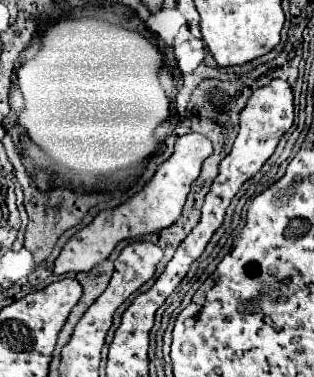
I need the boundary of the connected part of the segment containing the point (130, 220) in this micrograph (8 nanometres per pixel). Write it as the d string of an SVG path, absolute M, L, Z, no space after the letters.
M185 134L177 138L175 142L175 152L173 156L159 166L155 176L149 180L149 184L137 192L133 198L129 198L125 204L113 208L113 210L103 210L95 216L91 224L81 228L71 240L65 244L61 250L59 258L55 260L55 274L67 274L67 272L89 272L93 266L105 262L113 248L125 240L125 238L139 238L147 234L155 234L163 228L173 226L177 218L181 216L185 198L189 194L191 184L197 180L203 162L213 154L211 142L201 136L201 134Z

